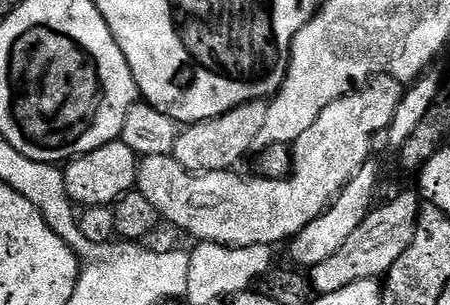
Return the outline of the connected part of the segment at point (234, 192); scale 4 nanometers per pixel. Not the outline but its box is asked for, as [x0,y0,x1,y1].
[136,77,404,249]

